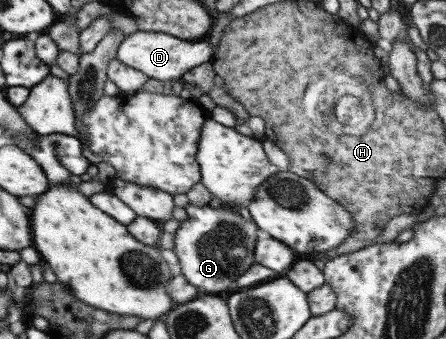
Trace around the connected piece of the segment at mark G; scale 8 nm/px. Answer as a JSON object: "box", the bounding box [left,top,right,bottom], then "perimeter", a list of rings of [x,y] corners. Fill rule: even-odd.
{"box":[173,204,257,292],"perimeter":[[[208,204],[183,207],[187,218],[183,219],[173,233],[173,252],[179,261],[181,275],[185,281],[203,292],[223,292],[235,282],[251,264],[253,264],[253,248],[255,248],[255,230],[257,226],[253,221],[243,219],[235,209],[221,205],[212,208]]]}

